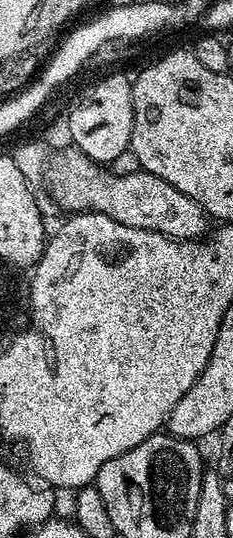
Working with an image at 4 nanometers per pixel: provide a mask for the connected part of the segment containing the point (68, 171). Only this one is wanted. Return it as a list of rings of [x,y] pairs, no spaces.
[[[74,146],[66,147],[48,159],[45,171],[45,183],[47,182],[51,190],[52,198],[64,208],[64,213],[100,212],[113,218],[113,222],[121,222],[121,226],[133,226],[137,230],[153,230],[157,234],[172,236],[175,240],[197,240],[208,235],[209,217],[206,210],[197,206],[197,202],[193,202],[189,194],[181,194],[177,186],[169,186],[165,178],[157,178],[144,171],[117,176],[113,171],[99,165],[96,160],[88,158],[81,149]]]

